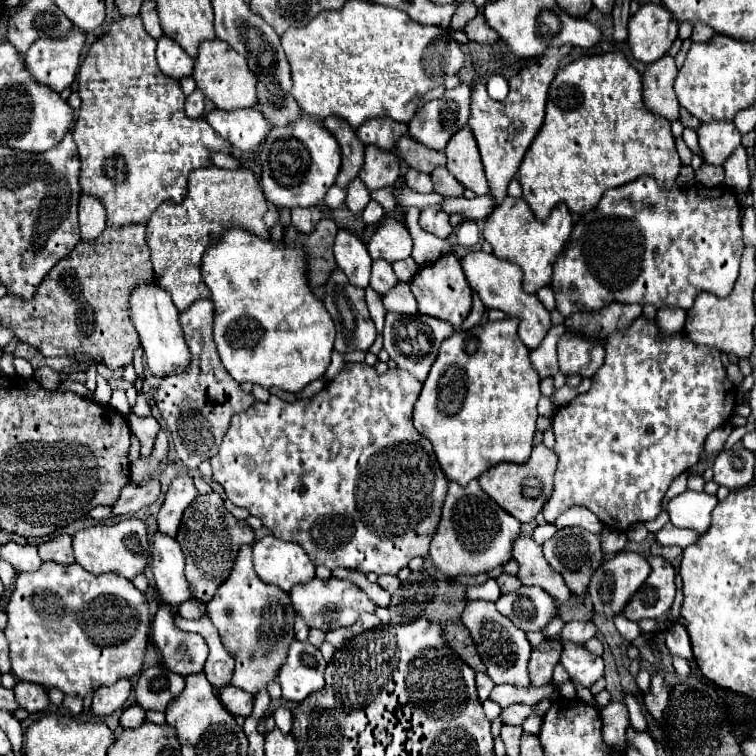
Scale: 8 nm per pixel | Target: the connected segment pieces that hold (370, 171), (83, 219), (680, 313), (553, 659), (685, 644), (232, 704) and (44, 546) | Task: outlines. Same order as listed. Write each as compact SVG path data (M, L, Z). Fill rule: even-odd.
M365 147L365 165L359 171L361 181L369 191L389 187L399 177L399 157L391 151L379 151L379 147Z
M81 195L79 201L79 231L83 241L95 241L105 229L105 209L89 195Z
M663 307L663 309L659 309L659 311L657 311L655 321L657 321L659 333L663 333L663 335L667 335L667 337L671 337L673 333L681 331L683 321L685 321L685 311L683 311L683 309Z
M545 639L541 645L533 647L531 659L529 659L531 685L541 687L551 681L553 667L559 663L561 653L563 653L563 645L557 639Z
M673 625L669 631L667 631L667 639L665 639L665 645L669 649L671 655L677 655L677 657L683 657L687 661L693 661L693 653L691 653L691 641L689 641L689 635L687 635L687 629L683 625Z
M225 685L221 689L219 699L231 715L239 715L239 717L247 719L253 713L253 695L249 695L247 691L241 691L239 687Z
M59 535L51 541L45 541L39 545L39 557L43 561L55 561L61 565L75 563L73 549L71 549L71 537L69 535Z

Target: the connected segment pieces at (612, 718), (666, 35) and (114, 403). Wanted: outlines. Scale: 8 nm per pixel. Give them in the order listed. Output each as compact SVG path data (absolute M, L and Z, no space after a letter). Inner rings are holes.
M609 703L601 711L603 741L607 747L625 747L625 729L629 725L629 713L623 703Z
M643 5L629 19L627 43L637 61L655 63L677 39L679 23L661 5Z
M113 391L113 397L109 401L109 407L115 409L115 411L119 411L121 415L127 415L131 411L131 407L129 407L129 401L125 397L125 391Z

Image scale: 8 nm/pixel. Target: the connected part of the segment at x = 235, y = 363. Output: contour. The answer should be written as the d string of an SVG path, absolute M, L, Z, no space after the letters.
M231 227L221 241L207 249L203 257L203 281L211 291L215 303L215 343L225 369L237 383L255 383L261 387L279 387L285 391L301 391L311 381L323 377L331 363L335 325L323 303L313 297L307 287L303 251L297 247L285 247L285 243L273 245L251 235L245 229Z

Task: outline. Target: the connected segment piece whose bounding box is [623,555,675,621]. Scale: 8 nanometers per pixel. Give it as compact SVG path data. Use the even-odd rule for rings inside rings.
M649 555L647 557L651 565L651 575L641 585L641 589L635 593L635 597L625 607L623 615L633 621L641 621L645 617L659 619L665 615L675 599L675 569L673 565L663 559Z

